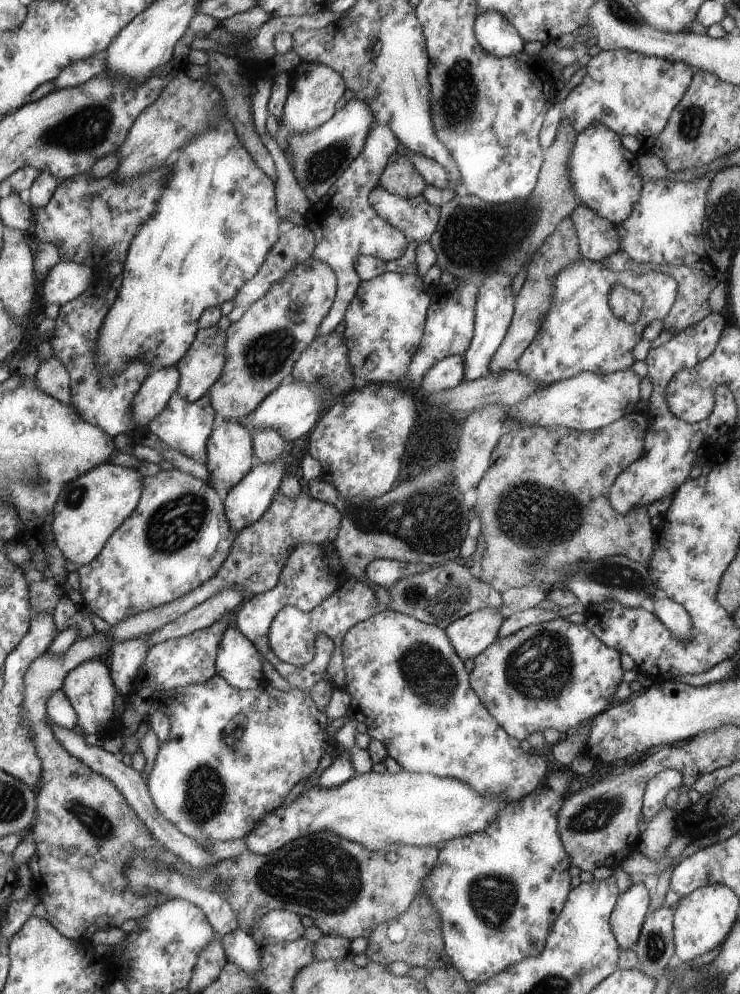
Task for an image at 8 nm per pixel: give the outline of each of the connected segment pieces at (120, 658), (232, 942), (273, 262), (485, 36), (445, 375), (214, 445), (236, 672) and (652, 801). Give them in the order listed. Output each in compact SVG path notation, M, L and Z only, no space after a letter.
M94 613L90 619L92 619L96 631L106 634L106 638L111 644L112 662L110 662L110 666L112 667L113 683L117 687L118 694L126 698L135 687L137 672L150 648L145 641L145 636L144 638L118 642L112 638L111 626L108 622Z
M241 929L220 938L228 961L235 962L249 973L257 973L261 964L260 948L253 936Z
M295 226L290 231L281 233L277 244L274 245L269 252L257 276L250 280L250 282L242 288L241 292L233 298L234 308L227 315L230 322L235 323L240 321L242 315L254 302L261 299L263 294L268 293L274 283L281 281L285 277L285 274L289 273L289 270L293 269L299 262L307 261L309 258L312 258L316 244L317 240L315 239L315 234L307 226Z
M489 10L477 14L476 33L479 45L490 54L507 57L522 52L525 39L500 11Z
M454 355L437 362L421 382L420 389L426 393L440 393L453 389L461 384L465 376L465 358L463 355Z
M224 421L216 424L211 437L208 440L208 449L205 460L206 468L208 469L212 484L226 485L230 490L238 485L245 476L252 470L254 466L254 458L252 458L252 439L247 428L244 428L237 421Z
M231 622L229 630L226 632L219 653L217 654L216 671L230 686L240 690L251 691L258 689L262 684L266 686L266 679L262 671L262 655L249 638L236 627L236 623Z
M672 768L664 769L651 779L645 790L644 817L647 824L663 809L667 794L682 785L682 773Z

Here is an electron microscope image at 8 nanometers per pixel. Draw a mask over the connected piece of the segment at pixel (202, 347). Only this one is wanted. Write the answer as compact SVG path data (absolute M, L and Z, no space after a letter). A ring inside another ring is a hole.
M220 326L201 327L189 352L177 362L177 370L181 375L177 390L186 397L188 402L194 402L204 397L212 386L222 377L222 374L224 374L227 358L226 340L227 332L220 328Z

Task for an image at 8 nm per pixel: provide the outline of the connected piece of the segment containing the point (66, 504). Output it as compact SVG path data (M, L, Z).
M106 463L98 465L96 469L81 474L61 490L57 503L54 505L54 518L51 531L55 536L55 544L63 555L74 562L78 567L92 562L106 546L108 539L123 525L129 516L136 510L143 492L145 477L138 473L138 469Z

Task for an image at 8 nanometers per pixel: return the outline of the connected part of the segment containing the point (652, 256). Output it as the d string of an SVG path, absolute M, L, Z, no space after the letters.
M710 175L696 182L671 179L645 182L633 212L623 223L616 224L622 238L622 250L644 265L688 266L706 259L703 220L710 183Z

